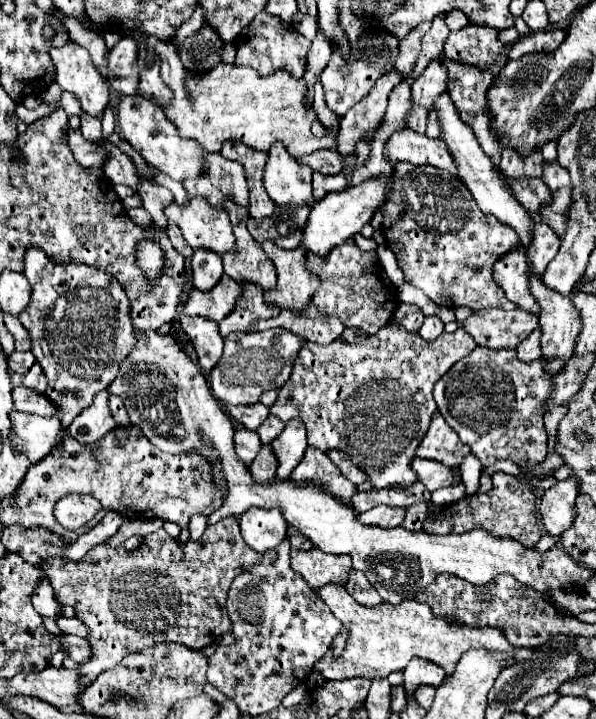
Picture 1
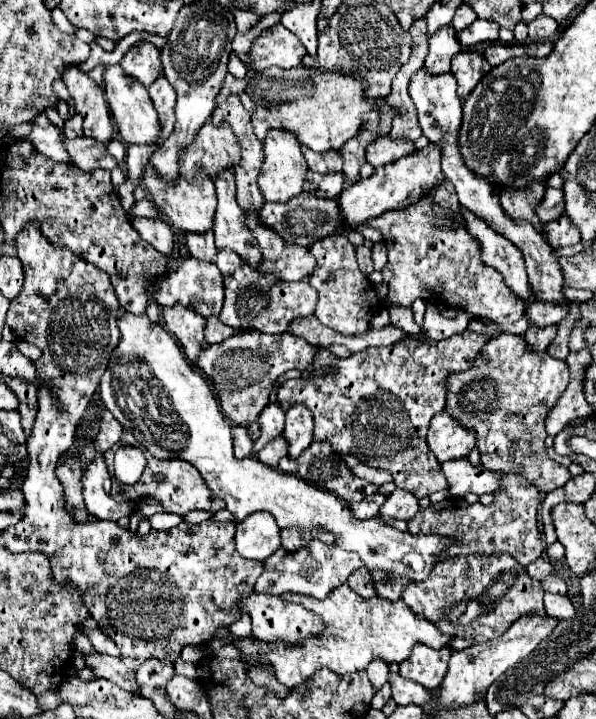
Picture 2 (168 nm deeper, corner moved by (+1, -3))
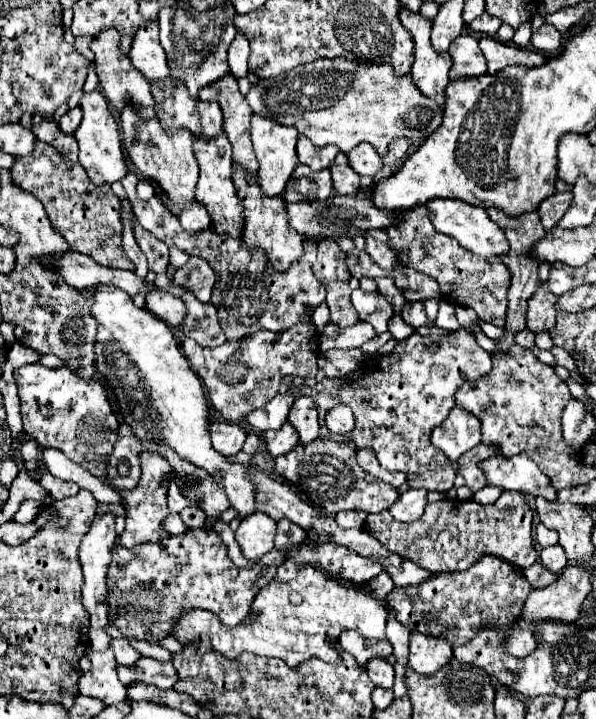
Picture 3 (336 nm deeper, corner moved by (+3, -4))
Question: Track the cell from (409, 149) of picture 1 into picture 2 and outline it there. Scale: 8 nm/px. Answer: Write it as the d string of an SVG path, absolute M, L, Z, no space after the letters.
M384 136L366 148L366 160L374 168L378 168L378 166L384 166L388 162L396 162L402 156L414 154L414 152L416 152L416 146L412 140L404 140L404 138L392 140L390 136Z

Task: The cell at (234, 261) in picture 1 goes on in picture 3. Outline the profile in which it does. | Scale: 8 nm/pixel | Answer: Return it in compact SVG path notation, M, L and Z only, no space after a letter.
M224 133L210 141L192 137L192 149L194 149L196 161L200 163L196 199L208 209L212 225L220 235L242 237L242 207L240 207L240 199L238 199L238 193L232 183L232 145L230 145L228 137Z

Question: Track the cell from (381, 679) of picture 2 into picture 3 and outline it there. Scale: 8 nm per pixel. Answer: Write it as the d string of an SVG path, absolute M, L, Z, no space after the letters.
M344 631L344 635L340 635L340 647L350 653L360 667L366 667L372 657L392 655L392 645L386 639L376 643L376 639L364 639L358 631Z

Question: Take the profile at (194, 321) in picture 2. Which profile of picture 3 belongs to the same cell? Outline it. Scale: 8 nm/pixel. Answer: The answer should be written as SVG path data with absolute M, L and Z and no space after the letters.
M150 291L146 295L146 309L172 327L182 325L186 315L184 303L166 291Z

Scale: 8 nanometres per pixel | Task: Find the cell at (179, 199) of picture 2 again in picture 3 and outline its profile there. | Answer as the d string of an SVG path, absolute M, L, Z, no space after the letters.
M124 107L124 111L120 113L120 125L122 125L122 135L124 135L124 145L126 151L134 163L134 167L150 181L156 181L158 187L162 187L164 195L174 203L176 209L184 209L188 205L194 203L194 191L196 191L196 181L198 181L198 163L196 157L192 153L192 133L190 131L176 131L176 135L168 135L162 127L160 121L154 117L150 121L140 123L140 115L136 115L136 111L132 111L132 107Z

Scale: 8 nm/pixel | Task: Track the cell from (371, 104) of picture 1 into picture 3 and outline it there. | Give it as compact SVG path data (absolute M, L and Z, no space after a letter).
M338 153L332 161L332 187L338 195L354 195L360 185L360 177L350 169L344 153Z

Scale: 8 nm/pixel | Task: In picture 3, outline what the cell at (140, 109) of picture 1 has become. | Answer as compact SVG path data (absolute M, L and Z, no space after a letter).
M112 29L100 31L100 35L96 35L94 41L90 43L90 49L96 55L94 67L96 67L96 75L100 79L100 85L102 85L102 91L104 91L108 103L118 111L122 111L122 107L126 103L132 103L142 119L152 119L154 117L154 99L150 93L150 83L140 75L140 71L136 71L132 67L128 55L124 55L120 51L120 35Z

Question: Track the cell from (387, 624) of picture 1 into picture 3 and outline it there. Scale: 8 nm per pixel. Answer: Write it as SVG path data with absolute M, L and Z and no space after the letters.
M302 567L292 583L272 581L262 587L250 605L250 613L256 617L254 623L244 619L236 627L224 627L220 619L208 611L182 611L180 621L176 621L176 627L172 629L172 637L186 645L198 635L208 635L212 649L218 655L236 659L242 651L248 651L282 659L288 667L296 667L310 657L324 659L326 663L340 663L338 653L324 641L324 635L338 641L338 635L344 629L354 629L364 637L384 639L382 603L374 595L342 585L314 567Z

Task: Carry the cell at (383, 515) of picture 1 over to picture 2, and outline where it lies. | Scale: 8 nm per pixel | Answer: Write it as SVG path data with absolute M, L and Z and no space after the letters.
M394 490L380 506L380 516L396 520L412 520L418 512L418 498L406 490Z

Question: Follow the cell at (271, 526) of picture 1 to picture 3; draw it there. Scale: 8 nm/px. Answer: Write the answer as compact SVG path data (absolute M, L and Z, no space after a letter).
M252 513L248 515L248 519L240 521L236 541L244 557L254 561L274 547L274 533L276 533L276 521L272 517L264 513Z

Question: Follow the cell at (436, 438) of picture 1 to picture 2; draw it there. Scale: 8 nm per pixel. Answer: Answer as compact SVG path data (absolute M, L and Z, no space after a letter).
M440 412L430 422L428 446L442 464L454 458L468 458L470 450L476 446L476 438L470 430L458 426L458 422L452 416Z

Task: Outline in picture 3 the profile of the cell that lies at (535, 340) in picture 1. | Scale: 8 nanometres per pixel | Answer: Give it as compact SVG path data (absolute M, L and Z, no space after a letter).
M542 283L538 291L528 299L526 325L532 333L550 331L556 323L556 295L548 291L548 283Z

